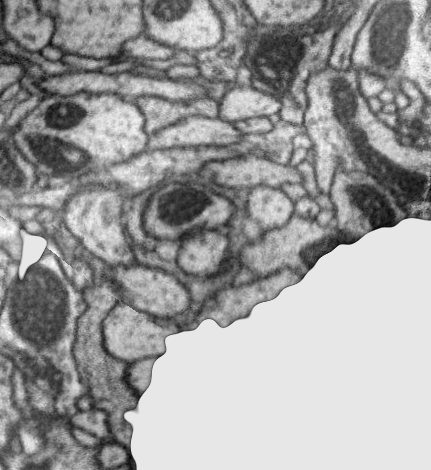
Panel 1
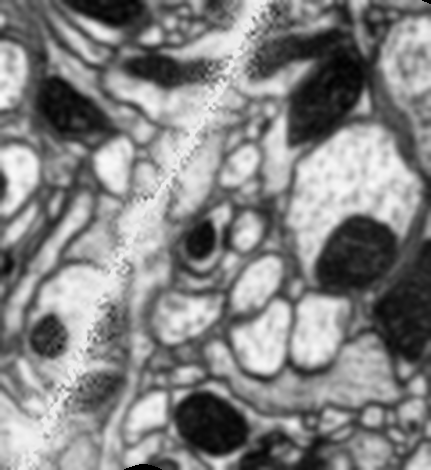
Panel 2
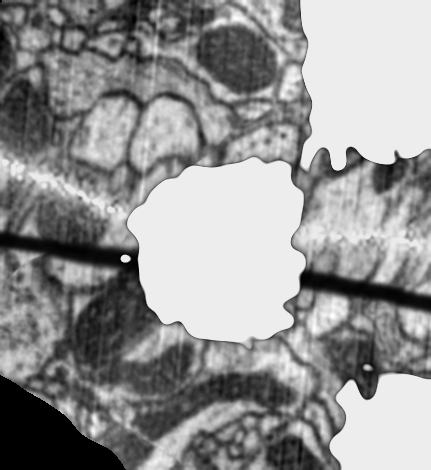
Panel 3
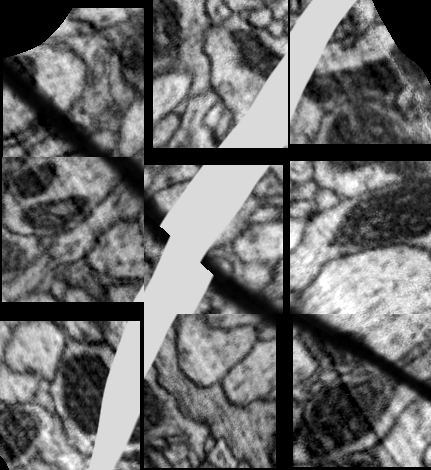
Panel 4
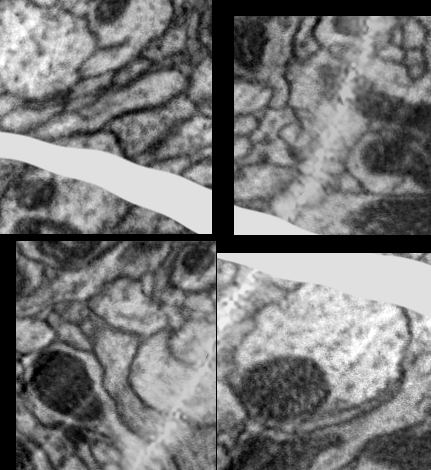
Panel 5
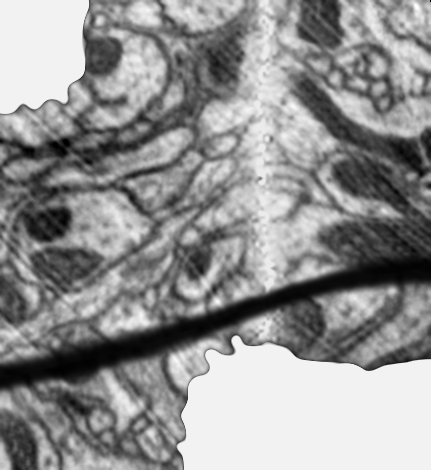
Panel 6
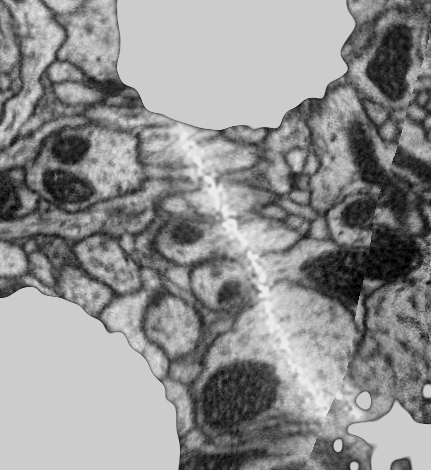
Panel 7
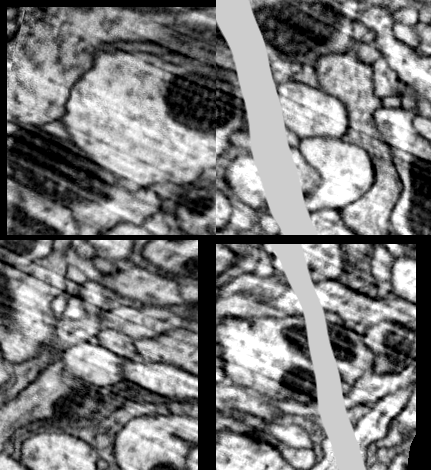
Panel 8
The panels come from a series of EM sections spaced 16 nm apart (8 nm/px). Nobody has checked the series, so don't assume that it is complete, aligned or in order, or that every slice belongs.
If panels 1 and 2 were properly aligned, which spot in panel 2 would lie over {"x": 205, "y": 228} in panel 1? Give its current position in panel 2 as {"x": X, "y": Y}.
{"x": 228, "y": 227}

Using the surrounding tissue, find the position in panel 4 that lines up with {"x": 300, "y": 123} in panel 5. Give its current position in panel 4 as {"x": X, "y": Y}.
{"x": 222, "y": 101}

